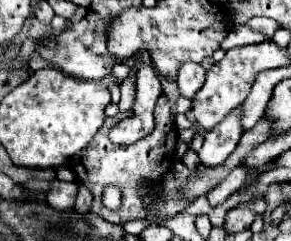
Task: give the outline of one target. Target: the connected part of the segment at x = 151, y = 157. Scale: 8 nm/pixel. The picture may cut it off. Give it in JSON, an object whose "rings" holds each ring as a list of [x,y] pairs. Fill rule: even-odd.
{"rings":[[[160,95],[156,107],[154,107],[154,129],[150,135],[146,135],[146,139],[140,139],[132,145],[116,145],[110,141],[108,133],[116,123],[116,117],[108,117],[106,123],[102,125],[102,129],[92,137],[92,143],[88,143],[88,147],[84,147],[84,151],[80,151],[78,159],[72,157],[70,159],[70,169],[76,173],[78,181],[82,185],[86,185],[92,195],[92,213],[100,215],[102,219],[110,221],[110,223],[126,223],[126,221],[134,221],[134,219],[142,219],[148,215],[148,209],[144,207],[144,199],[142,199],[142,191],[158,191],[158,185],[164,181],[164,175],[174,167],[174,155],[176,155],[176,143],[178,143],[178,129],[174,123],[174,115],[170,109],[170,103],[164,95]],[[112,183],[118,185],[122,189],[122,207],[118,211],[110,211],[102,205],[100,195],[104,191],[104,187]]]}

